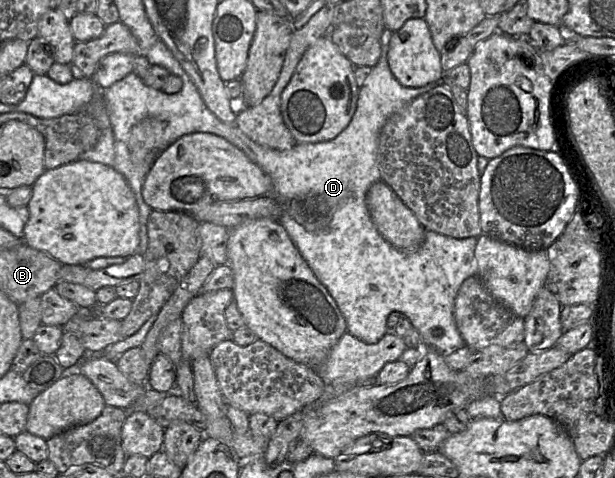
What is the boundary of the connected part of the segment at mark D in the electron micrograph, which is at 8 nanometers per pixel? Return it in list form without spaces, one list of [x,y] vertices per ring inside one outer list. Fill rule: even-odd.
[[[386,29],[380,38],[381,57],[372,67],[372,71],[359,89],[356,111],[348,126],[334,139],[317,143],[296,144],[289,150],[276,150],[262,146],[246,134],[237,125],[228,124],[217,118],[206,106],[197,87],[183,69],[168,47],[158,40],[146,53],[151,65],[159,65],[180,77],[182,89],[176,94],[167,94],[146,85],[143,80],[131,72],[122,80],[103,90],[107,112],[114,134],[115,159],[113,167],[126,179],[133,191],[139,210],[140,243],[137,253],[143,255],[148,247],[148,218],[152,208],[142,197],[144,179],[138,175],[130,159],[128,148],[131,128],[140,120],[154,117],[166,122],[162,136],[162,151],[183,135],[205,132],[218,135],[240,150],[257,164],[271,179],[272,193],[281,206],[280,224],[284,227],[303,259],[307,262],[317,279],[325,286],[335,300],[347,325],[347,332],[367,343],[377,343],[387,333],[387,318],[393,311],[401,312],[419,332],[421,341],[442,354],[449,354],[465,346],[456,326],[454,303],[458,290],[465,279],[477,275],[475,259],[477,237],[453,238],[434,231],[426,230],[425,240],[416,251],[401,251],[389,244],[374,225],[367,204],[366,193],[370,186],[381,180],[378,166],[378,138],[387,120],[413,99],[441,84],[431,82],[423,87],[405,87],[392,74],[388,64],[388,46],[393,31]]]

